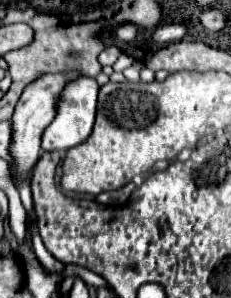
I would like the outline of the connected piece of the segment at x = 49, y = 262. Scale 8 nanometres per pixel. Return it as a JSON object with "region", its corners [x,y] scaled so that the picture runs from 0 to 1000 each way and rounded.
{"region":[[[156,779],[139,782],[139,819],[147,846],[165,872],[190,896],[221,916],[264,919],[273,906],[273,886],[234,866],[195,832],[173,789]]]}

